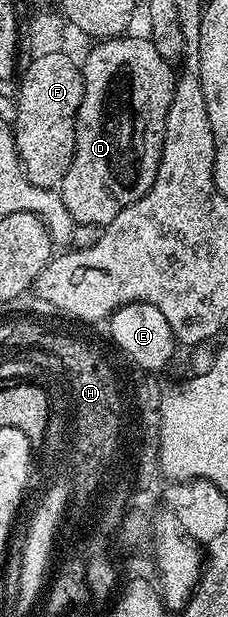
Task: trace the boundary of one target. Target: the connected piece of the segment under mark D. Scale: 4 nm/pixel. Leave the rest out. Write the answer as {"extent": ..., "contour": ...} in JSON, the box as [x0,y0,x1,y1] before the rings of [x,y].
{"extent":[57,36,176,226],"contour":[[[120,36],[117,38],[108,38],[94,43],[95,46],[87,54],[87,59],[82,59],[81,69],[83,71],[83,99],[81,108],[75,117],[75,151],[73,152],[73,164],[69,164],[69,172],[65,172],[63,181],[59,183],[57,192],[63,198],[65,208],[69,216],[77,224],[97,224],[98,226],[107,226],[117,216],[117,212],[124,210],[129,204],[139,202],[149,192],[153,180],[157,176],[157,168],[161,160],[163,151],[163,141],[165,140],[165,120],[169,116],[169,104],[173,100],[175,91],[176,71],[171,71],[172,63],[157,52],[157,48],[151,43],[150,37],[131,38],[132,36]]]}

